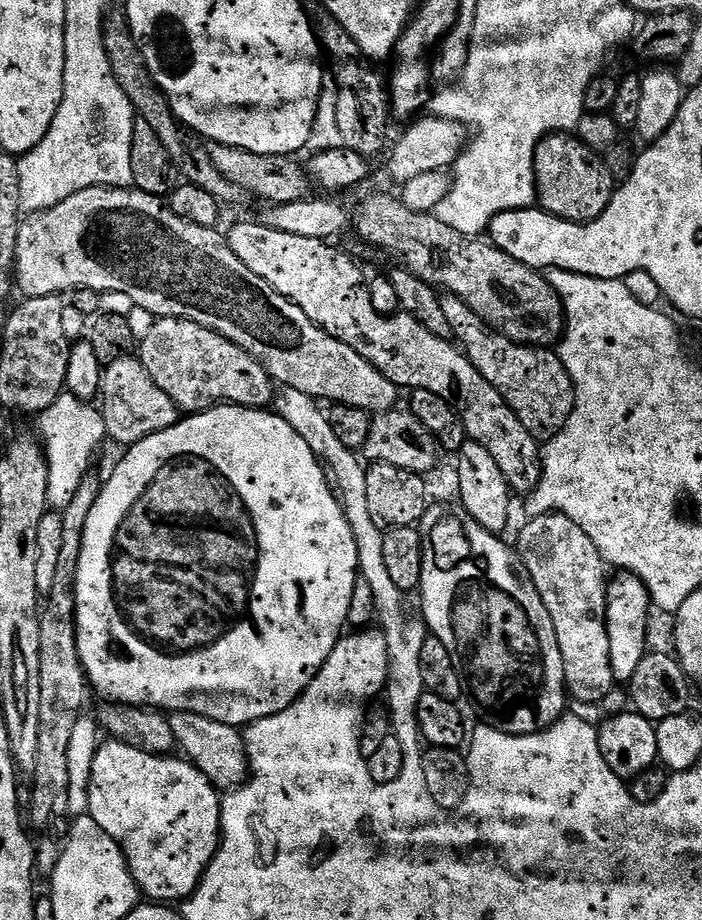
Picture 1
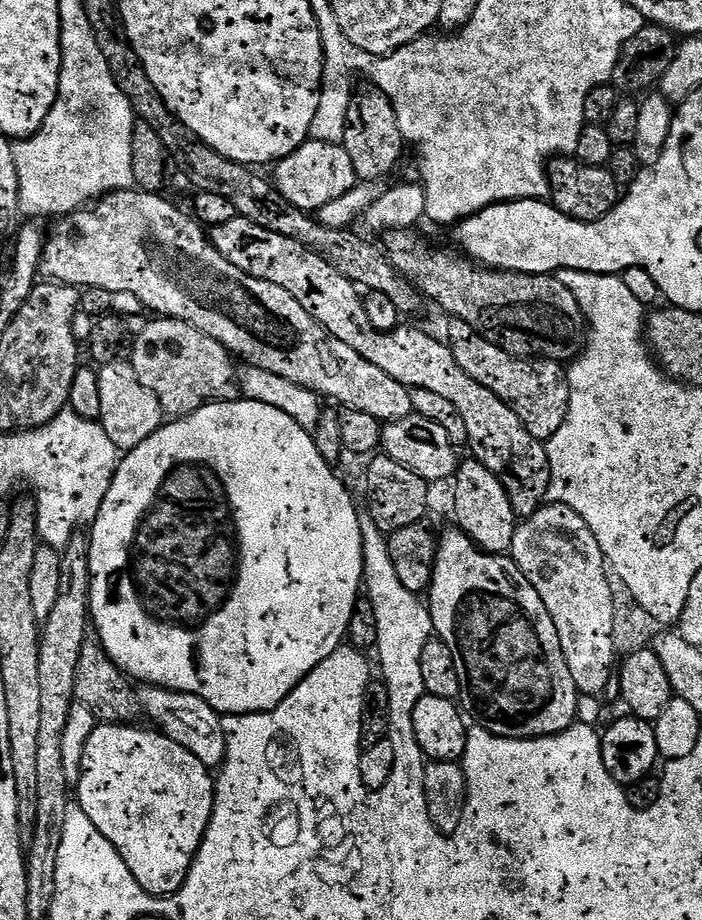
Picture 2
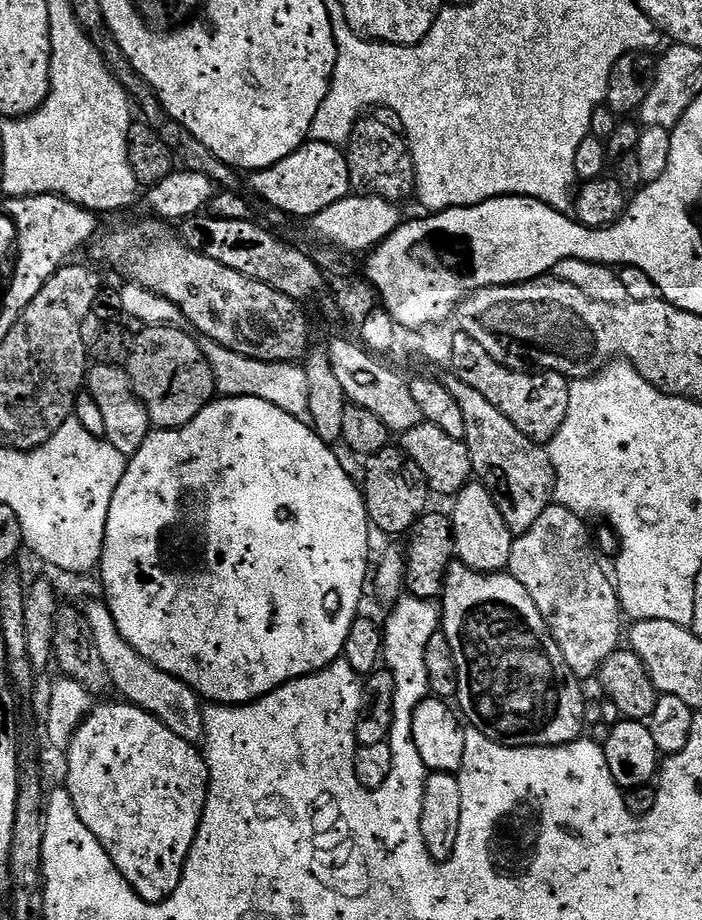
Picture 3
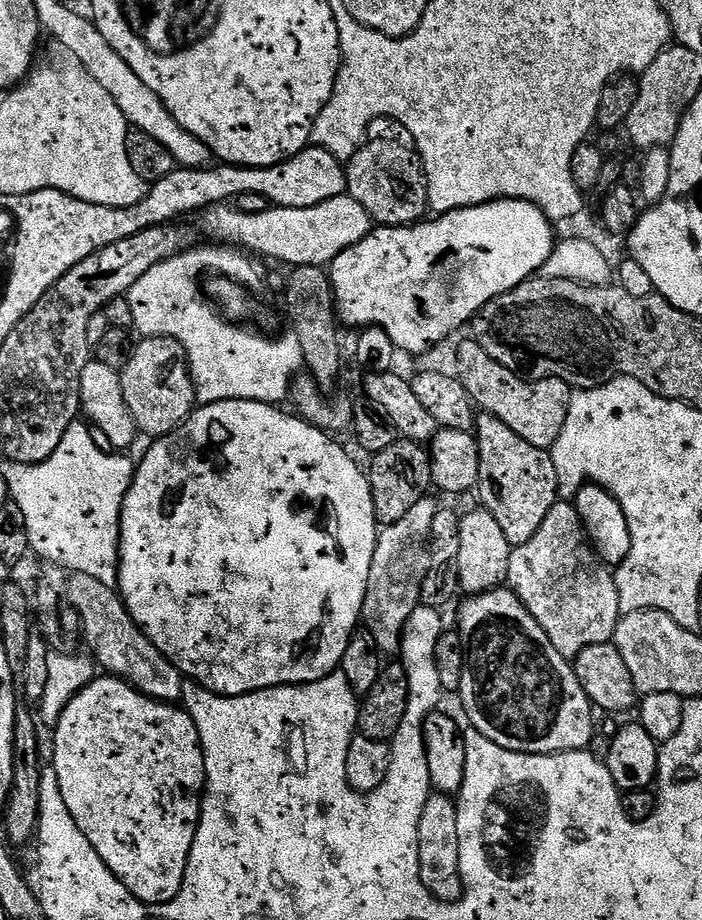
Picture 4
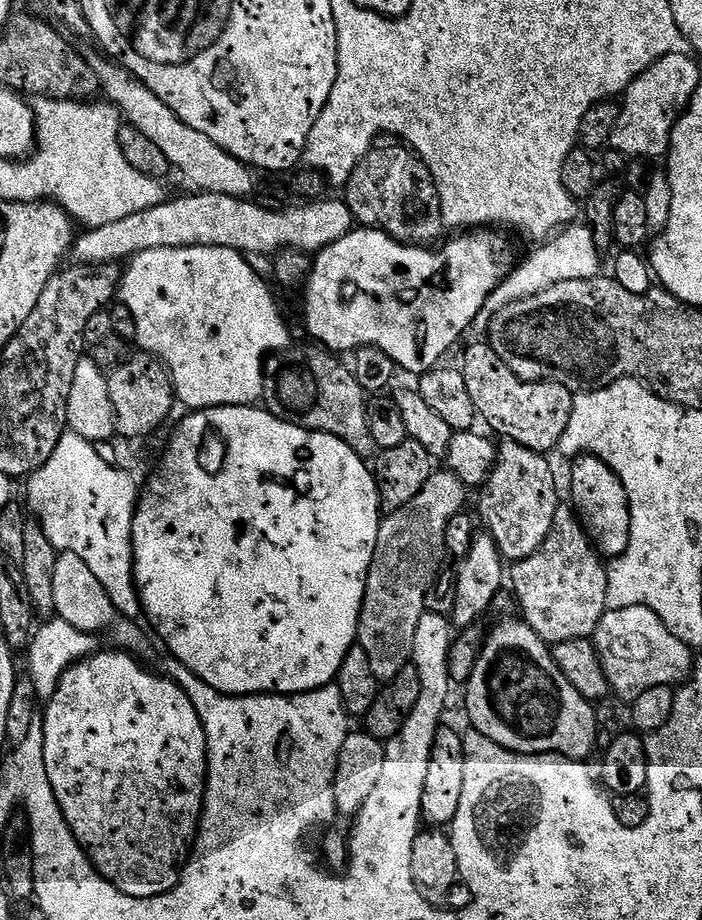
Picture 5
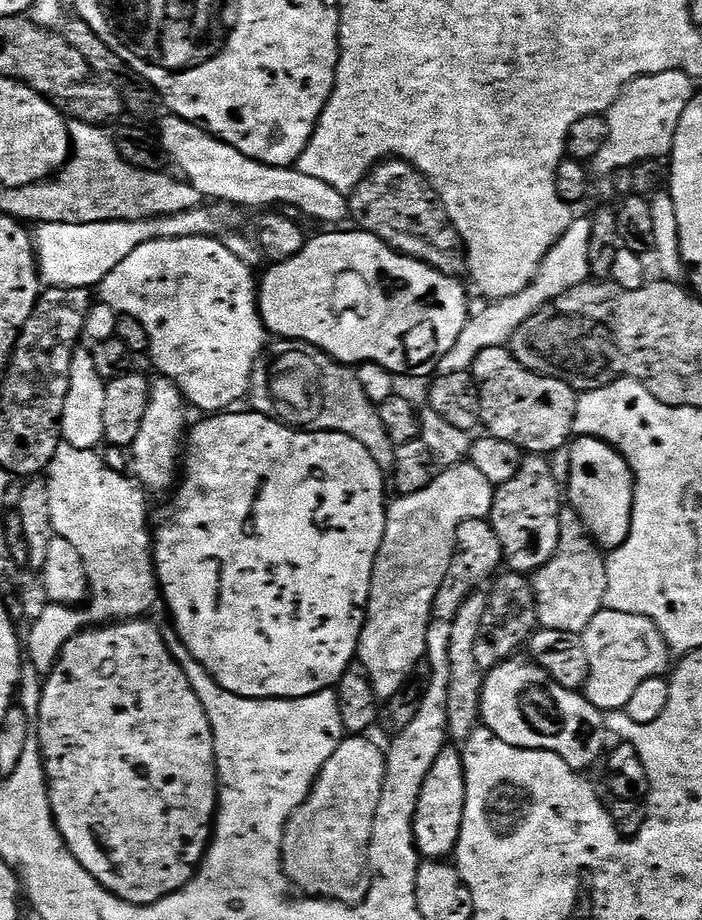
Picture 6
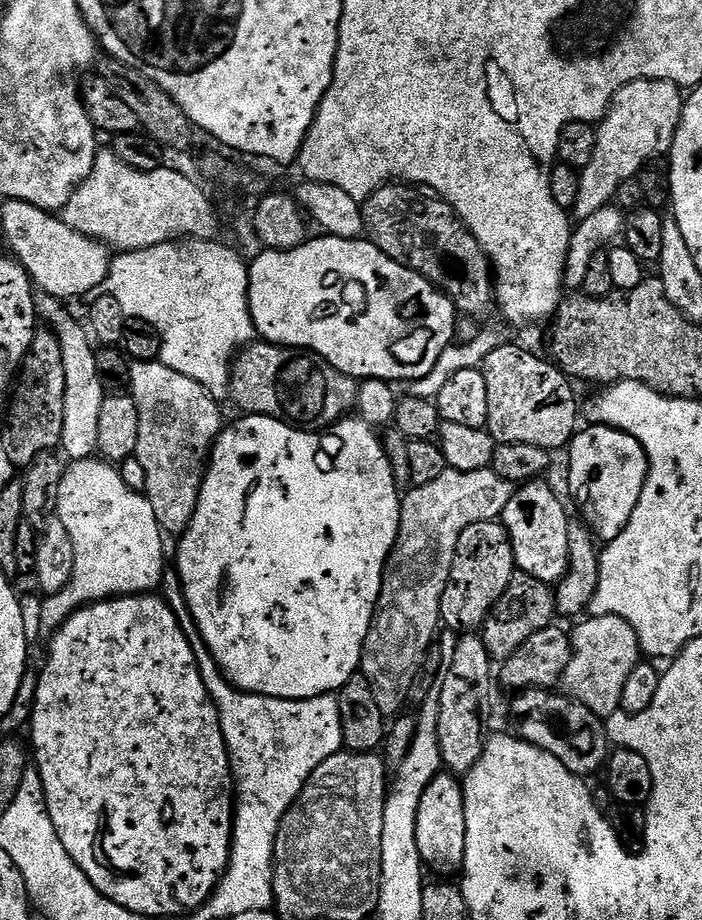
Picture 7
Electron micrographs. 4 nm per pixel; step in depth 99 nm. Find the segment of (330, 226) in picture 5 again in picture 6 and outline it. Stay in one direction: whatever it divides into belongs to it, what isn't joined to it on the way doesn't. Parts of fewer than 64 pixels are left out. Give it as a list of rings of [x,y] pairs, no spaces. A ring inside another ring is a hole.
[[[201,206],[182,210],[169,216],[152,216],[148,220],[107,220],[106,222],[90,222],[89,224],[41,224],[34,228],[34,247],[36,250],[36,266],[40,269],[40,279],[49,288],[86,288],[95,289],[129,254],[134,254],[138,246],[155,240],[170,238],[190,238],[191,236],[216,236],[221,231],[220,216],[212,208]]]

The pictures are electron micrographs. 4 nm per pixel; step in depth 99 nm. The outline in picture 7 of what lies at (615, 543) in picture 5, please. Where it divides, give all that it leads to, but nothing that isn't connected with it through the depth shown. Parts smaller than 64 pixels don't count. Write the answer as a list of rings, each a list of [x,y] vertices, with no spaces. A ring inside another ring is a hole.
[[[589,425],[585,429],[576,433],[568,446],[568,486],[587,527],[601,541],[609,542],[628,525],[637,508],[648,476],[648,459],[632,435],[604,425]]]

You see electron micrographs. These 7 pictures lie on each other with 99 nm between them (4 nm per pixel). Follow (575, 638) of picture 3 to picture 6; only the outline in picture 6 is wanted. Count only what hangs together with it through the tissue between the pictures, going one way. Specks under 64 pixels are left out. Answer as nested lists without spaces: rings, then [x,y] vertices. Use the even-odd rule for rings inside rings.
[[[561,507],[558,550],[550,558],[550,562],[546,562],[546,566],[542,566],[530,576],[539,627],[583,634],[586,626],[594,622],[594,614],[605,609],[607,569],[605,553],[589,536],[582,518],[573,508]]]

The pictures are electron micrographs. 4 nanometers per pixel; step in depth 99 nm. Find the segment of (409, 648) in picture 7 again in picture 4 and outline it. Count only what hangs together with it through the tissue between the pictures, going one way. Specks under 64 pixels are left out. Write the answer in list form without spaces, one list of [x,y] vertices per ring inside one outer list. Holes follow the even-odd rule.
[[[431,498],[419,500],[403,518],[398,518],[398,522],[385,524],[379,529],[360,618],[363,631],[374,638],[376,651],[385,657],[392,658],[399,653],[400,637],[406,622],[410,614],[421,607],[420,587],[432,565],[428,539],[437,507],[437,501]]]

